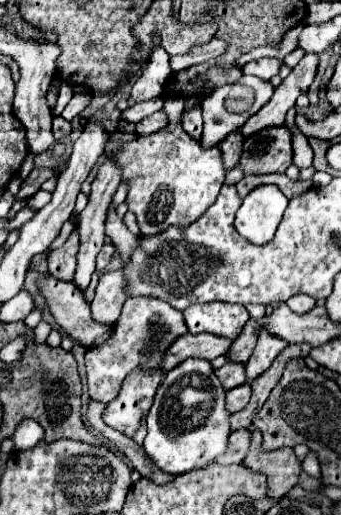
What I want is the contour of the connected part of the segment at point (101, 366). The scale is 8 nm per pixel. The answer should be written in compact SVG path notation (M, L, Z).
M128 298L124 302L122 314L116 322L114 334L110 336L108 342L88 348L86 350L86 372L88 372L88 388L90 388L90 398L100 400L100 402L110 402L116 398L122 380L134 366L144 366L148 368L160 368L162 360L162 350L178 338L178 334L186 334L186 324L184 324L184 314L164 300L156 298Z

